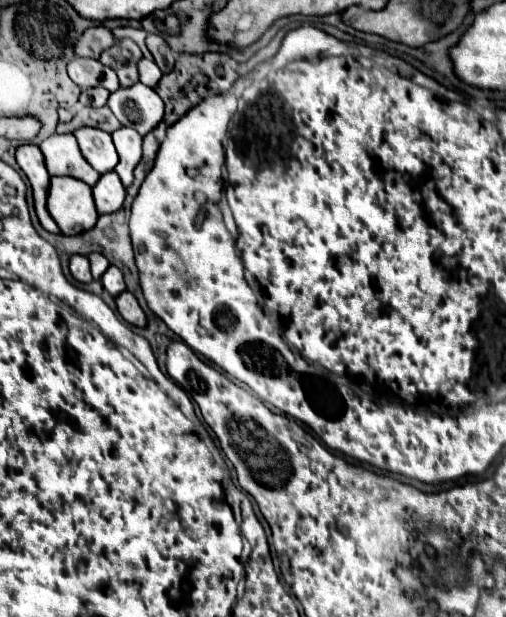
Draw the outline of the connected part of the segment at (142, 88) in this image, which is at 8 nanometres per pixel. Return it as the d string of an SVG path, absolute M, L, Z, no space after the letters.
M141 82L113 92L107 106L123 126L135 128L141 136L163 120L163 100L153 88Z

